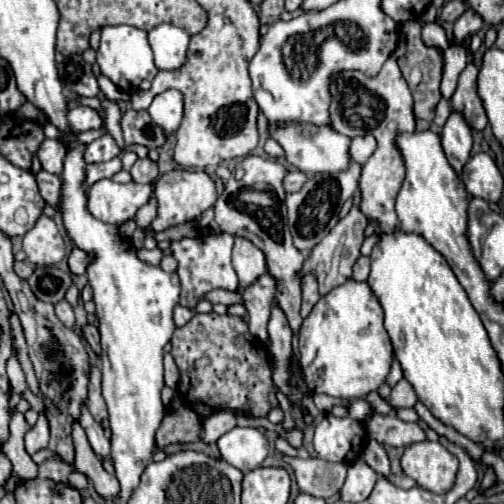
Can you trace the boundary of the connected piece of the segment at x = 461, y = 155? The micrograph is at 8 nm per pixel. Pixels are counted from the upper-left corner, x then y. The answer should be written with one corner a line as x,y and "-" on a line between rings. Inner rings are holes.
451,113
447,123
443,125
441,133
443,151
449,161
449,165
455,169
457,177
463,175
463,167
467,165
471,157
471,129
465,123
465,119
459,113

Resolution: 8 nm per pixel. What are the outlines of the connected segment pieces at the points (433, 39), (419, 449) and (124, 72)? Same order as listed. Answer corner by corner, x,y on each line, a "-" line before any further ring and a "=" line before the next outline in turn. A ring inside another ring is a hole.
425,23
423,31
421,31
421,39
427,47
437,47
441,51
445,51
449,47
449,41
445,37
445,31
439,23
=
421,441
405,447
401,457
403,473
415,479
415,483
433,493
445,493
451,489
457,473
457,457
447,451
439,441
=
107,25
101,31
101,45
97,49
97,63
101,73
109,77
121,91
135,93
143,79
153,79
157,75
157,67
153,63
153,53
147,43
147,33
133,25

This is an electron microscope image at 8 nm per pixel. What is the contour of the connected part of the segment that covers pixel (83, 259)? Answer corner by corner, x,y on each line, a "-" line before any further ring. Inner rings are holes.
73,247
71,255
69,255
69,269
71,269
71,273
83,275
85,269
87,269
87,263
89,263
89,261
87,261
87,255
85,255
81,249

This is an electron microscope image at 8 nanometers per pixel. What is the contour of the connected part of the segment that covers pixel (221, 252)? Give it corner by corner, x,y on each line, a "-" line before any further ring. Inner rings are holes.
221,233
221,235
197,235
193,239
181,239
171,243
173,257
177,259
177,275
181,279
181,305
193,309
199,299
211,289
237,289
237,275
231,265
231,247
233,247
233,235

